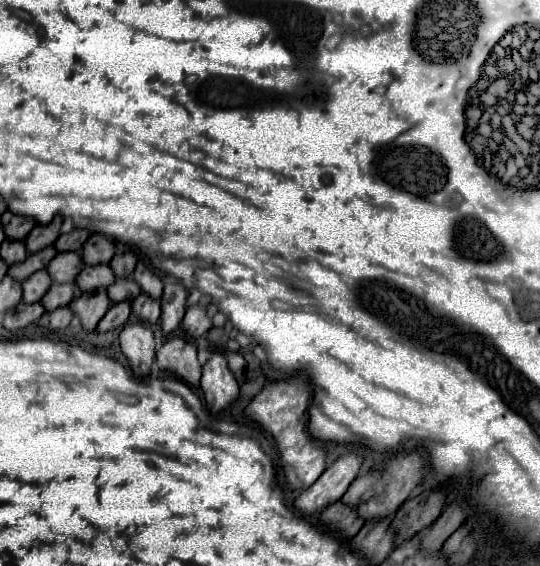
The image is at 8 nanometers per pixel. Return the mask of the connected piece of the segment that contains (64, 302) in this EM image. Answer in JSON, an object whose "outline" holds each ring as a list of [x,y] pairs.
{"outline":[[[51,284],[49,292],[43,296],[41,304],[47,312],[53,312],[57,308],[69,306],[73,296],[75,296],[75,284]]]}

